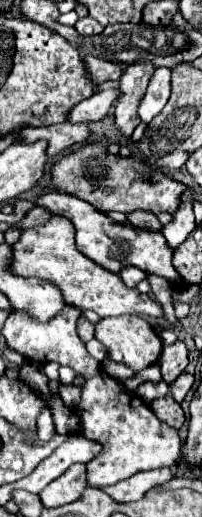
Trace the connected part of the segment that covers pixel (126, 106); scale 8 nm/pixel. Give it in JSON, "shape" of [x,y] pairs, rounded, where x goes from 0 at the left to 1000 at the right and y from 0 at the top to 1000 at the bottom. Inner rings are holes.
{"shape":[[[658,120],[629,128],[619,143],[589,151],[589,193],[569,205],[569,244],[609,263],[649,263],[649,255],[698,236],[678,224],[678,209],[698,190],[718,186],[738,151],[757,147],[748,120]]]}

